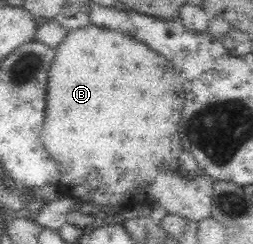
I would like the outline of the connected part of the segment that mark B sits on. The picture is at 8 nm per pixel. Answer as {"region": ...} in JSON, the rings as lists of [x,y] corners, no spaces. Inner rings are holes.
{"region":[[[93,24],[67,31],[63,42],[56,47],[54,58],[48,70],[47,110],[41,140],[60,166],[59,194],[78,198],[84,206],[68,214],[68,223],[83,228],[97,217],[109,219],[112,212],[102,210],[102,206],[111,208],[111,205],[120,209],[159,203],[167,210],[175,208],[173,214],[178,214],[181,200],[167,202],[167,198],[163,198],[167,190],[153,188],[167,175],[178,182],[187,180],[177,173],[180,168],[177,154],[182,150],[177,122],[184,109],[184,89],[171,62],[143,42]]]}

